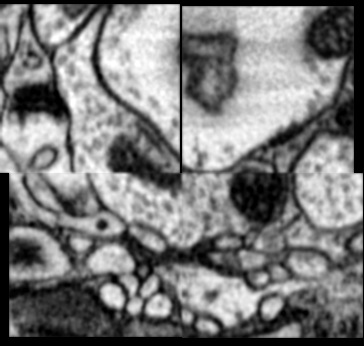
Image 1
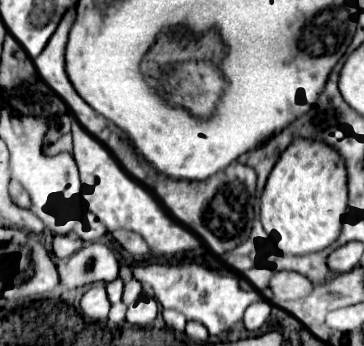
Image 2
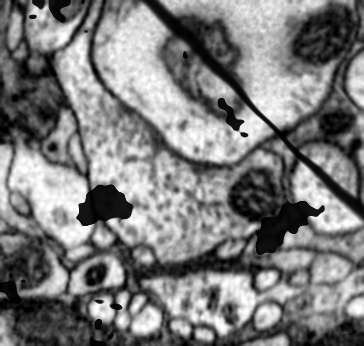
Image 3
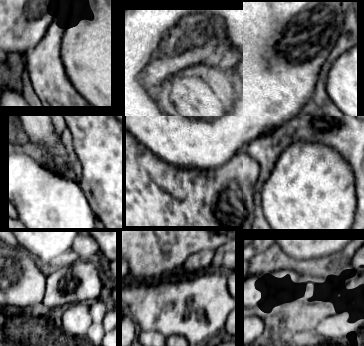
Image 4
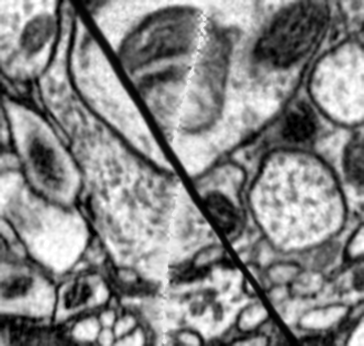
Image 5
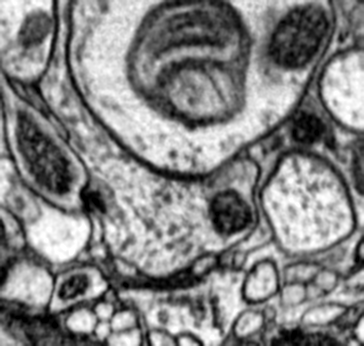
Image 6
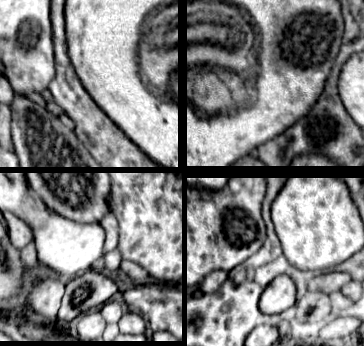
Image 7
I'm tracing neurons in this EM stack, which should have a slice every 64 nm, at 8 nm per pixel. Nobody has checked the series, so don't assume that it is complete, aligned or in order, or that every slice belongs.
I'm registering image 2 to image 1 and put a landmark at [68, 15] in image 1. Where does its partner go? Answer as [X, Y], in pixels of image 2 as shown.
[38, 23]

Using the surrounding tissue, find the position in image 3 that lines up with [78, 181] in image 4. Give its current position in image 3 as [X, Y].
[87, 179]

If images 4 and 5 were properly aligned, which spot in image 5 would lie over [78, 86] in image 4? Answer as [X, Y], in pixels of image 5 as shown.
[90, 102]

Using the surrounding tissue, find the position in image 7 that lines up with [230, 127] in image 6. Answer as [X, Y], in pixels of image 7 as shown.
[243, 126]

